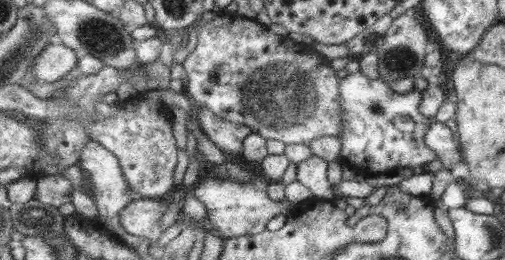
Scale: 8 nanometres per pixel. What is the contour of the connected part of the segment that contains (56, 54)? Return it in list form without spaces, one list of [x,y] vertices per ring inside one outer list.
[[[61,39],[53,41],[43,50],[32,64],[34,77],[40,83],[57,83],[79,71],[80,53],[63,43]]]

